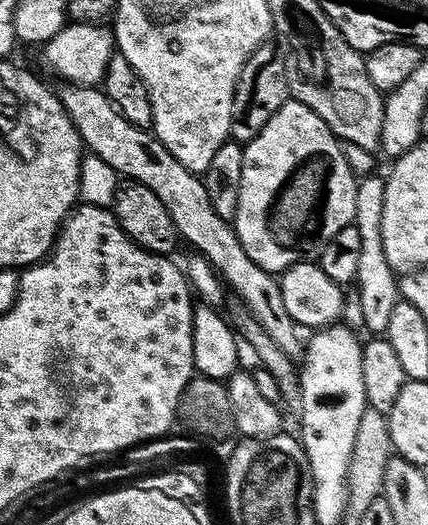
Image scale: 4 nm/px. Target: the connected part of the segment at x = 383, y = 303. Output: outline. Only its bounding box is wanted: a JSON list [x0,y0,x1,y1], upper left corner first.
[352,174,399,333]

